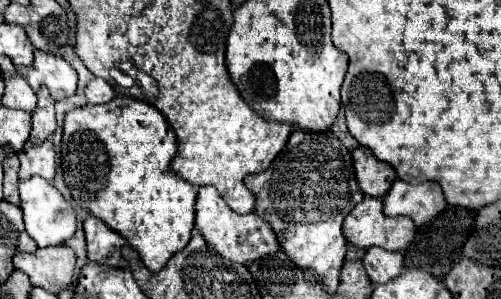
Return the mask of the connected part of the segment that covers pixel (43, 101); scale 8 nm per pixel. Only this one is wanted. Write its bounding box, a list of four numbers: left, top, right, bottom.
[30,86,56,144]

